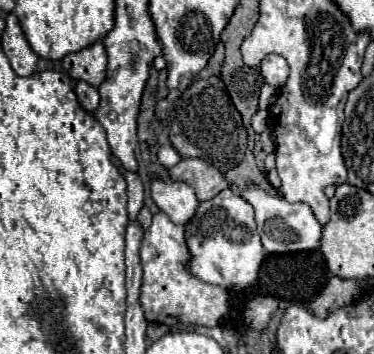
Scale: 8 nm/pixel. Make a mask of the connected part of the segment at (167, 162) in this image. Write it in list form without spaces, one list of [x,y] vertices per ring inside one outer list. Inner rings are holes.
[[[160,147],[158,151],[158,161],[164,165],[164,167],[174,167],[182,157],[176,153],[176,149],[172,147]]]

